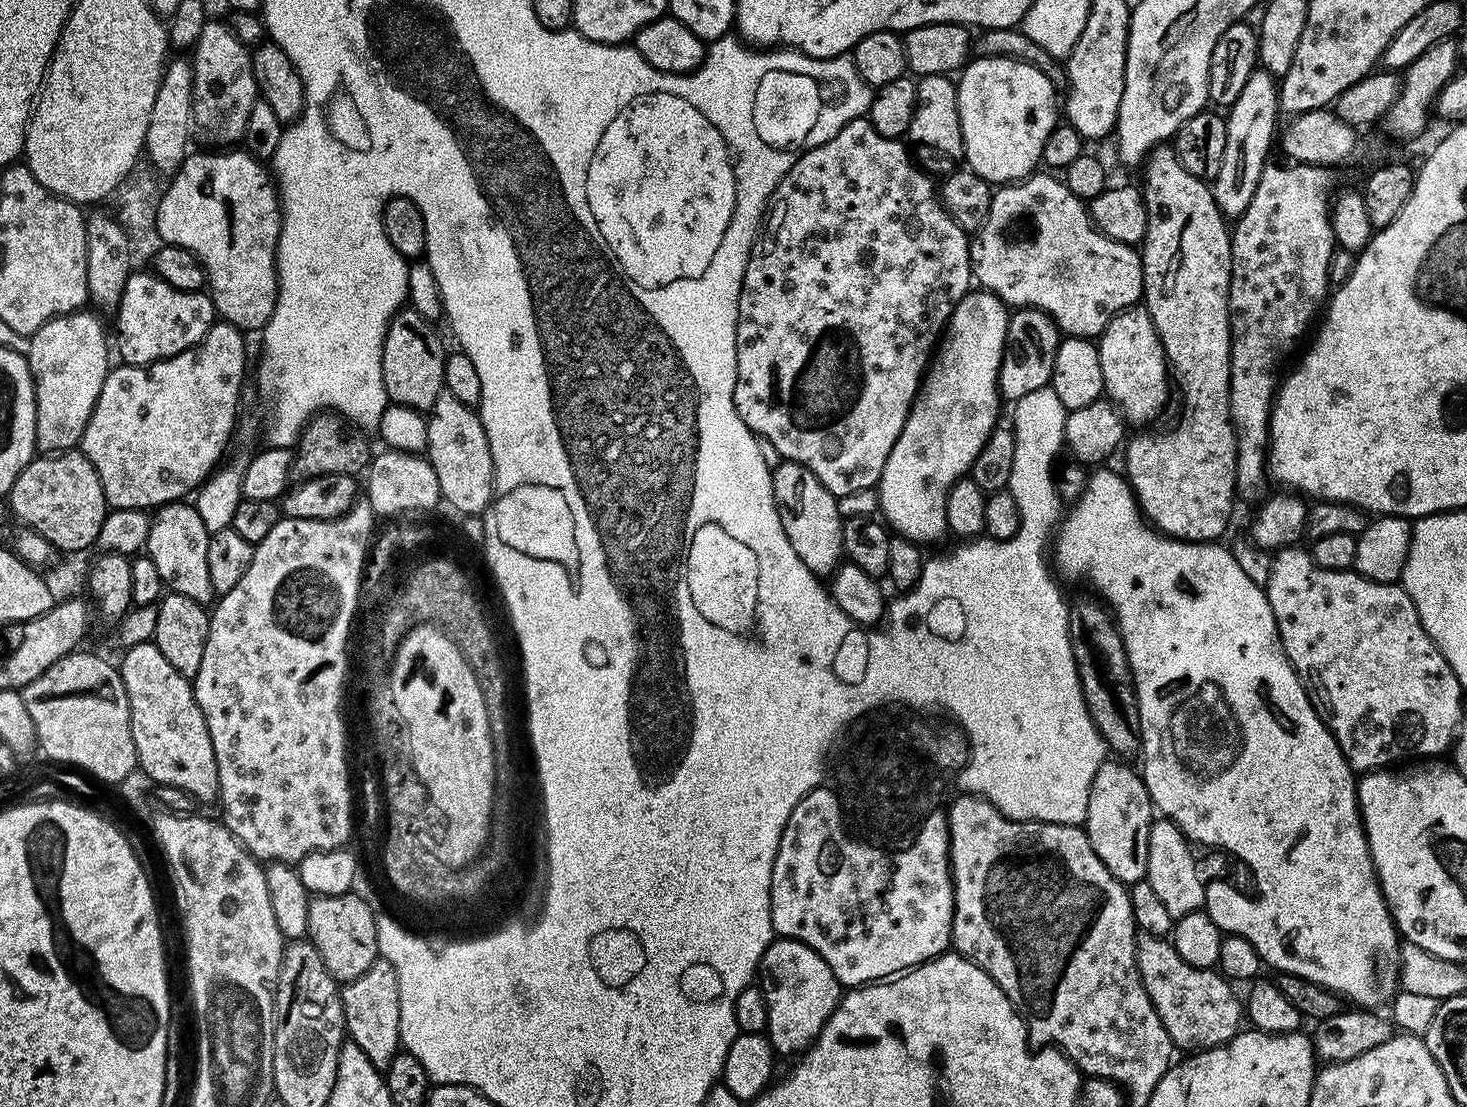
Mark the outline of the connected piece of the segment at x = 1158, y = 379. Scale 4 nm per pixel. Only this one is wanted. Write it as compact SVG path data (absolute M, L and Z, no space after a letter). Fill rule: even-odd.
M1125 310L1113 316L1098 338L1098 347L1107 399L1119 407L1129 425L1151 425L1148 423L1159 418L1168 400L1170 365L1147 311Z

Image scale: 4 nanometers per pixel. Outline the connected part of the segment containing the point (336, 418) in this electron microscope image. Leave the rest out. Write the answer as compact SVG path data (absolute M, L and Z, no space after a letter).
M325 410L313 416L304 425L304 430L295 445L291 479L303 482L319 476L363 473L370 463L368 440L363 435L367 436L347 416L335 410Z

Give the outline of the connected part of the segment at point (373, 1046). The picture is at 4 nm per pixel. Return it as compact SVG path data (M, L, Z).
M378 958L370 966L370 970L366 970L366 974L362 974L362 978L354 978L351 982L343 985L339 989L340 1001L344 1004L344 1027L347 1035L358 1046L362 1046L362 1051L366 1053L366 1058L370 1058L370 1062L374 1062L372 1050L374 1054L378 1054L378 1044L401 1044L400 1043L400 995L398 994L398 974L394 970L394 966L390 966L390 962L383 958Z

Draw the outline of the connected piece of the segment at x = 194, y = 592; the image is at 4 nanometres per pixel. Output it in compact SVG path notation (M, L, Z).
M173 502L165 504L152 516L152 525L146 545L146 555L158 566L158 574L162 574L162 582L168 592L177 592L186 598L194 598L194 602L208 606L213 603L214 593L210 584L210 565L206 562L209 531L202 522L202 514L198 514L195 503Z

